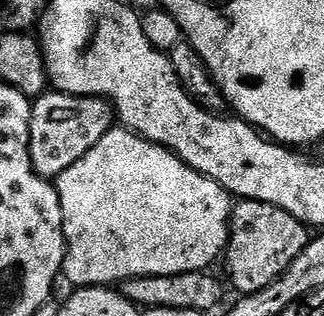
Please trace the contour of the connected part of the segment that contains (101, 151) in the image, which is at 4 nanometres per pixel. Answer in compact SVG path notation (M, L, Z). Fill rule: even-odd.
M121 125L115 126L107 135L100 137L100 141L96 141L96 145L92 145L92 149L88 149L88 153L84 153L84 157L76 161L76 165L72 165L64 174L58 176L56 186L58 200L62 206L62 231L66 234L66 259L62 263L62 275L68 282L74 283L70 285L75 288L118 285L123 279L131 279L137 275L179 275L180 273L205 271L213 268L213 263L217 259L219 262L220 256L225 252L230 233L229 223L232 210L230 192L208 177L196 173L196 169L180 161L180 157L173 155L167 147L141 139L140 136L133 135Z

